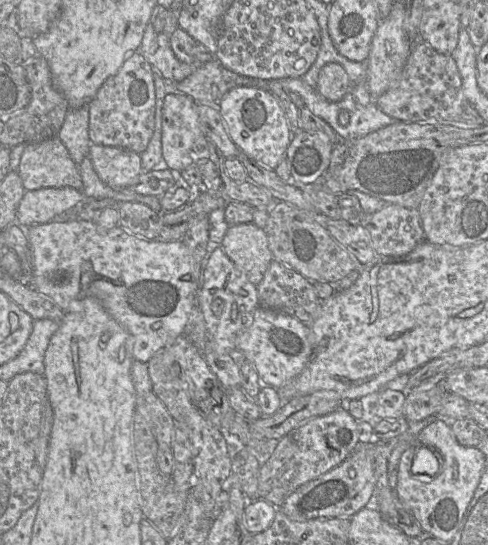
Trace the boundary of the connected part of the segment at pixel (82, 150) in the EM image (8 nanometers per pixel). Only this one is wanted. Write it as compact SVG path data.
M87 105L69 108L57 138L68 149L74 162L79 165L90 156L91 141L88 132L89 112Z

